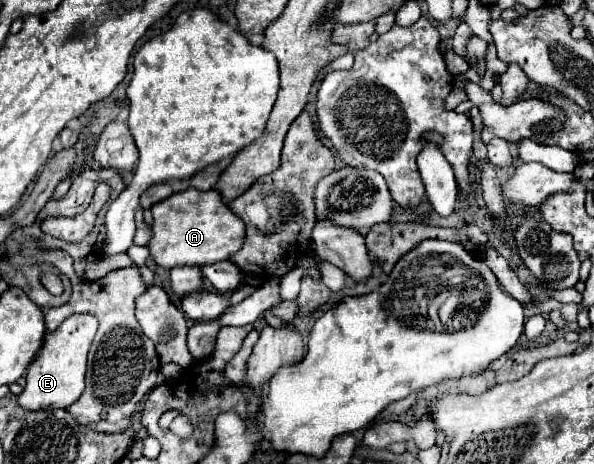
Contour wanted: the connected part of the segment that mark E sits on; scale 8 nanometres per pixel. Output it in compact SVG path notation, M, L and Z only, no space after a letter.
M75 314L67 318L57 332L45 336L45 344L27 370L27 384L19 394L19 404L25 410L57 410L69 408L85 388L87 352L97 332L97 318L89 314Z

